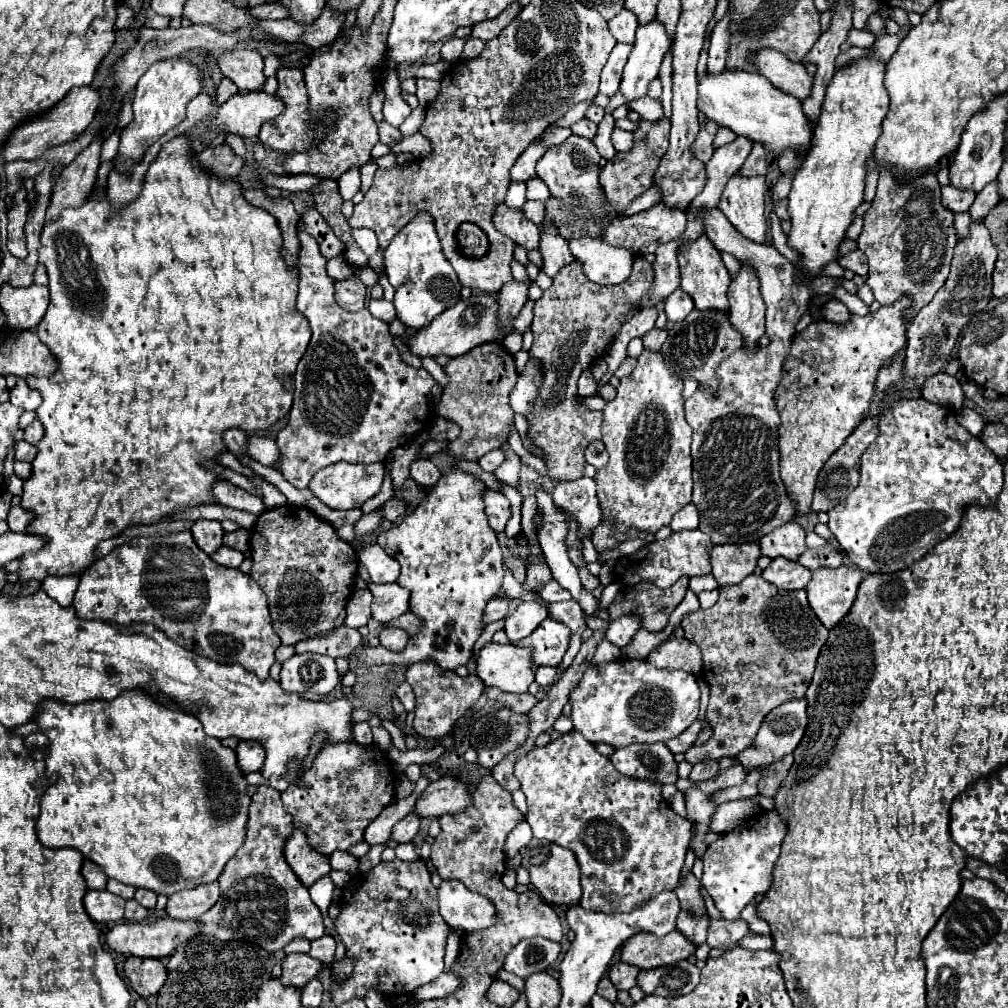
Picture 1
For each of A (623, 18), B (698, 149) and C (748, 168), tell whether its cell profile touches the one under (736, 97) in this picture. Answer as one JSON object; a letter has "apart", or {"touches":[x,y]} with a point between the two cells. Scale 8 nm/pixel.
{"A":"apart","B":{"touches":[714,121]},"C":{"touches":[765,148]}}

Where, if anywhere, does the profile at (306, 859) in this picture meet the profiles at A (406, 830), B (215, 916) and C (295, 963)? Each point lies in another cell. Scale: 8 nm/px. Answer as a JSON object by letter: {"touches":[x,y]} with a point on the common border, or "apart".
{"A":"apart","B":{"touches":[289,865]},"C":"apart"}

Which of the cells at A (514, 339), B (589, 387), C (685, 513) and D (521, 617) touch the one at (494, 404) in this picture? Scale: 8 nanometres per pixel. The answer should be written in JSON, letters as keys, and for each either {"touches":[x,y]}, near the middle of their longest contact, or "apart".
{"A":{"touches":[506,349]},"B":"apart","C":"apart","D":"apart"}

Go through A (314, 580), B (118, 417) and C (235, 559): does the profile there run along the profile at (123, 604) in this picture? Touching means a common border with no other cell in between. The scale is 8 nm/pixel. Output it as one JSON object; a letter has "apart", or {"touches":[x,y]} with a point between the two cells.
{"A":{"touches":[267,606]},"B":{"touches":[87,567]},"C":{"touches":[222,565]}}

